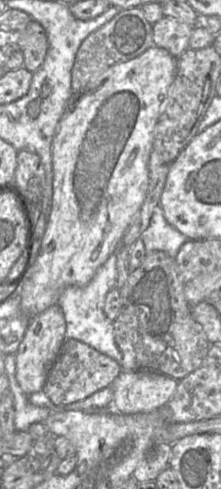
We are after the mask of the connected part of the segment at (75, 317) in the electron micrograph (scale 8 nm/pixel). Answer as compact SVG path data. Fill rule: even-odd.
M117 253L109 256L100 266L94 277L84 286L69 286L60 295L58 305L62 309L66 322L66 339L82 341L97 351L111 357L121 365L122 353L114 338L113 321L104 313L105 298L109 290L116 286Z

